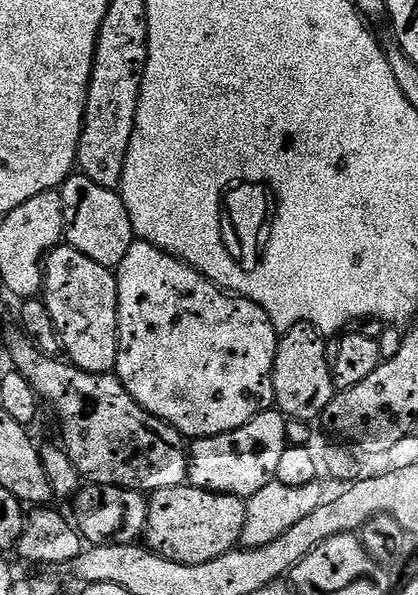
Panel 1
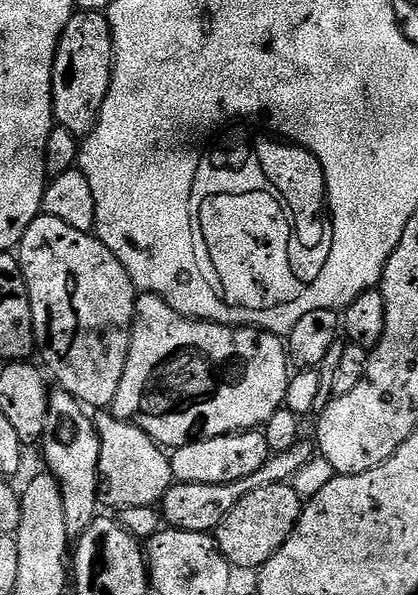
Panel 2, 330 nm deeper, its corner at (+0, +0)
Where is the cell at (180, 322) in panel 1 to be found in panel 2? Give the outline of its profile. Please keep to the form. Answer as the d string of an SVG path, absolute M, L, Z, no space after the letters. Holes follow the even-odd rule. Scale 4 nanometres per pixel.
M145 292L136 298L126 370L110 411L118 419L136 424L165 449L175 450L195 440L209 440L264 426L285 403L290 379L288 368L290 357L285 341L276 333L247 326L215 324L209 320L191 320L166 306L162 298Z

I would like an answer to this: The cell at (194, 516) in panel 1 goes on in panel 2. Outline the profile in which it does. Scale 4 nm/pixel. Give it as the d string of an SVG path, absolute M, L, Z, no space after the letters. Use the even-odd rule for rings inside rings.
M291 483L262 486L248 492L246 498L242 498L242 502L238 502L238 506L234 506L226 518L222 518L214 533L216 545L233 569L259 570L284 545L286 538L290 538L301 511L302 499Z

